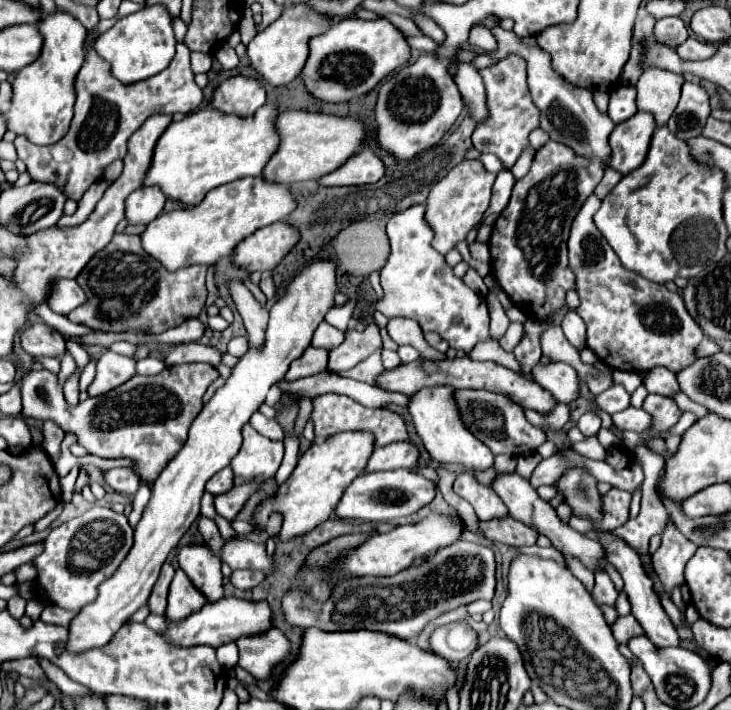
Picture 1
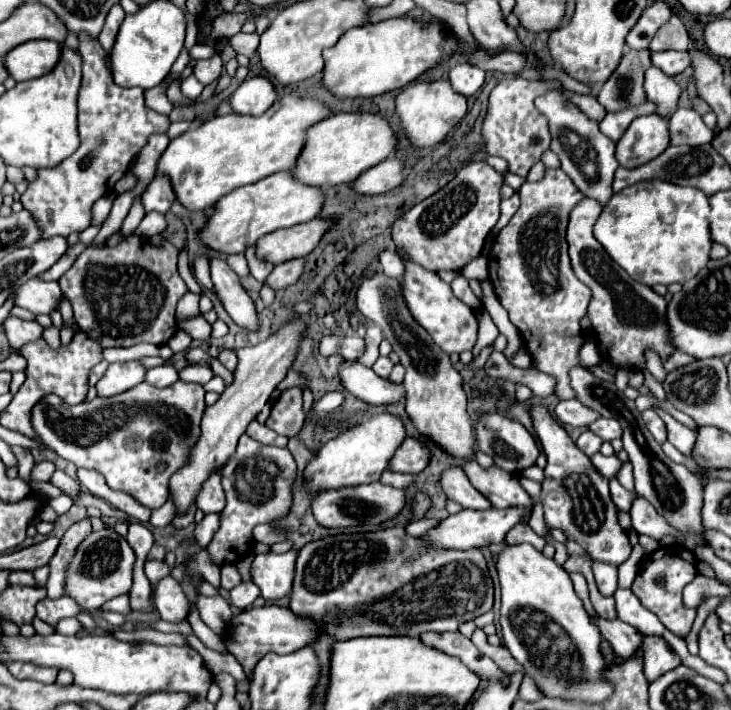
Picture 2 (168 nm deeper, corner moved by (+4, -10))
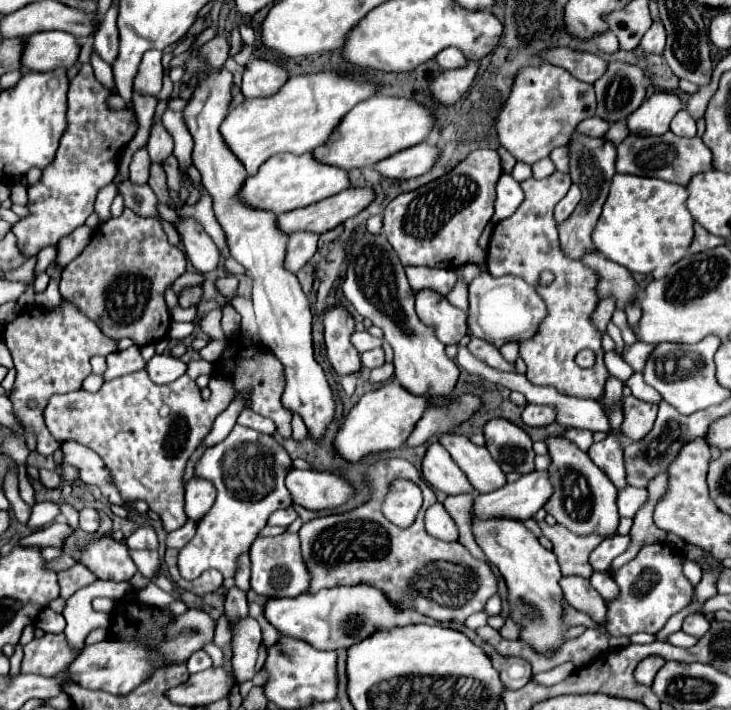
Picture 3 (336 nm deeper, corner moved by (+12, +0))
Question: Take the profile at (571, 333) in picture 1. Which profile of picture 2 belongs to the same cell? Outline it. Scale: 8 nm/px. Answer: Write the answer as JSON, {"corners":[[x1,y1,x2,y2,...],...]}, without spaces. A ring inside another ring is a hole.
{"corners":[[586,339,586,343,580,349,580,363,584,367,592,367,592,365,600,365,602,361,604,357,596,345,596,339]]}

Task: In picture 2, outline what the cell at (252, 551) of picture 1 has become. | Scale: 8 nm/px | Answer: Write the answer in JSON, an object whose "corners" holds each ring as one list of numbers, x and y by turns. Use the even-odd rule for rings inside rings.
{"corners":[[290,549,286,553,264,553,256,555,252,563,254,583,260,587,260,595,266,601,276,601,282,597,290,597,294,567,296,567,298,551]]}

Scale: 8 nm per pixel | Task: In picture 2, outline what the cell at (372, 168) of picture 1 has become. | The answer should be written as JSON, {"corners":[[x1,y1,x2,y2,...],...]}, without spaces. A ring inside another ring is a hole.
{"corners":[[390,157,376,167,368,169,364,175,360,175,358,181,354,181,354,189,360,193,384,193,392,191,404,181,404,163,398,157]]}

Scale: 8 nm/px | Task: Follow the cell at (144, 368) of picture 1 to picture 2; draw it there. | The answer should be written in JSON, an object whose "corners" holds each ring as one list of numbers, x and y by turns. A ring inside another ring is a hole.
{"corners":[[164,363,160,367,152,367,146,373,146,383,154,385,154,387,170,387,176,381,178,381,178,371,170,363]]}

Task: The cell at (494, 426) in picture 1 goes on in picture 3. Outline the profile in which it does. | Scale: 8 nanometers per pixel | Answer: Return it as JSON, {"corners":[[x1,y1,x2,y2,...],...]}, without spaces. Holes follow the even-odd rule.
{"corners":[[490,419,484,425,486,449,496,459,504,473,532,473,534,451,532,439,514,423,506,419]]}

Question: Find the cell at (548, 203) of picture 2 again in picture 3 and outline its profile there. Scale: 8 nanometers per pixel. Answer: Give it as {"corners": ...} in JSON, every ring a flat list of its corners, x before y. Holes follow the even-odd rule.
{"corners":[[556,171,546,179,526,179,520,183,524,189,524,201,520,209,494,227,488,245,488,259,486,269,492,277,502,275,516,275,536,287,544,303,548,305,548,317,544,317,544,325,540,325,536,337,524,341,520,345,520,357,526,361,528,371,526,377,534,385,552,385,560,389,560,393,568,393,568,397,588,397,596,399,604,393,604,383,608,379,608,371,604,367,604,351,600,347,602,333,590,321,592,311,598,305,596,283,598,275,584,267,580,261,572,261,560,253,560,241,556,233,554,221,554,205,568,193,572,181,568,173],[552,271,554,281,550,285,540,285,540,273],[590,349,596,353,596,363,590,369,582,369,574,363,578,351]]}

